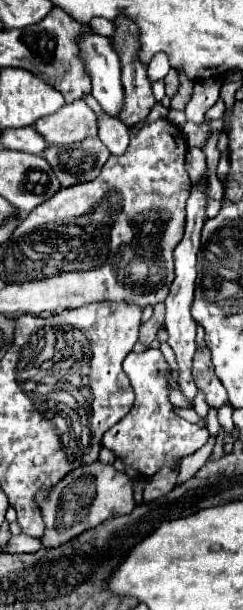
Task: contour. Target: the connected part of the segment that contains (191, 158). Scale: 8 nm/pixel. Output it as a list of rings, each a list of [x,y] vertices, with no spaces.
[[[191,148],[186,155],[186,169],[192,183],[198,182],[206,170],[206,156],[199,148]]]

